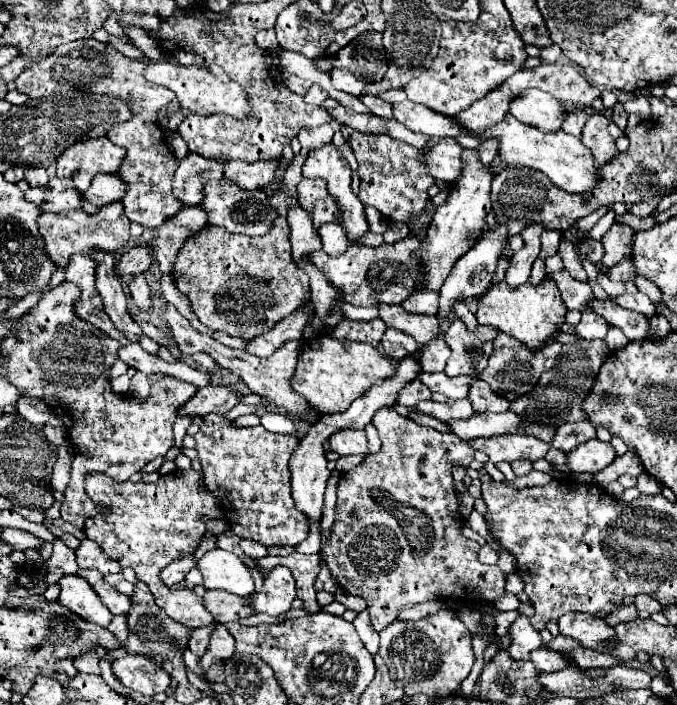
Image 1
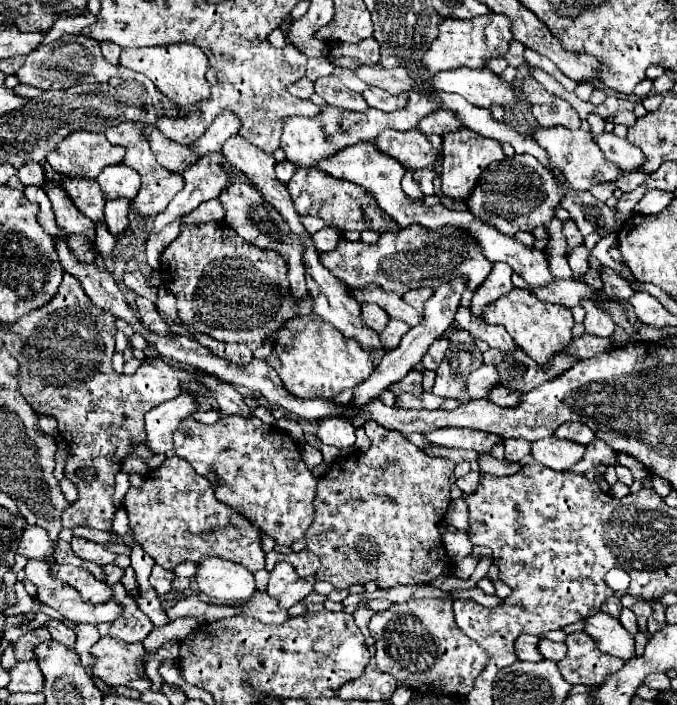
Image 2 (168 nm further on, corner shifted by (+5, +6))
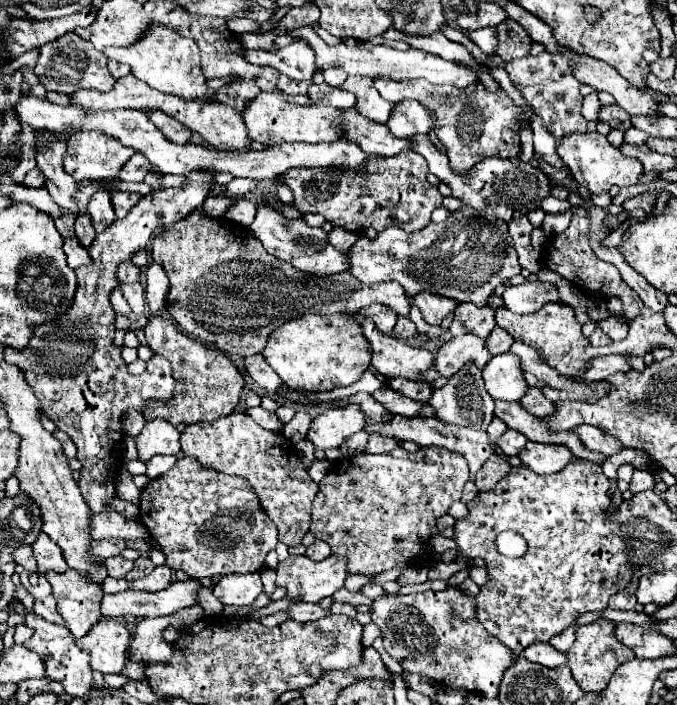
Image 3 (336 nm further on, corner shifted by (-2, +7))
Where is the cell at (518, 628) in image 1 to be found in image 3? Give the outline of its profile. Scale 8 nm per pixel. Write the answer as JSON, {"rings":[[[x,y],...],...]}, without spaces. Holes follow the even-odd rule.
{"rings":[[[533,643],[529,645],[525,651],[523,651],[523,657],[527,661],[533,661],[533,663],[539,663],[543,667],[559,667],[559,665],[565,665],[567,659],[565,655],[561,655],[557,649],[553,649],[549,643]]]}

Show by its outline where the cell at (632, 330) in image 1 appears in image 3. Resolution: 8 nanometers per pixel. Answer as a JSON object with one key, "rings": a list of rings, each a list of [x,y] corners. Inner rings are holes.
{"rings":[[[525,281],[515,287],[507,287],[503,293],[505,307],[509,307],[513,313],[533,313],[547,301],[561,301],[559,289],[555,283],[545,281]]]}

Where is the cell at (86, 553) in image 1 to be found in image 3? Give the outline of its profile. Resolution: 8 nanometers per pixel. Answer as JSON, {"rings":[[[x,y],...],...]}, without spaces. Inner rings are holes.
{"rings":[[[101,539],[101,541],[91,541],[89,543],[89,553],[97,555],[99,559],[109,559],[121,555],[125,549],[125,541],[119,539]]]}

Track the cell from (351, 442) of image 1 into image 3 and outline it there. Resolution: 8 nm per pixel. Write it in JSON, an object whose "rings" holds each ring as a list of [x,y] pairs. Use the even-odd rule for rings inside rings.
{"rings":[[[331,407],[311,421],[307,439],[315,449],[337,449],[347,437],[361,431],[363,425],[365,419],[357,407]]]}

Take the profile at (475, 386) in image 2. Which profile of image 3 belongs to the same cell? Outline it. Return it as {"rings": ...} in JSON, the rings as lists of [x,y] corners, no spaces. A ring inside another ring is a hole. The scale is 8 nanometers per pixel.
{"rings":[[[501,353],[493,357],[483,367],[483,381],[487,387],[487,393],[495,401],[519,401],[521,395],[525,395],[525,381],[521,379],[521,369],[517,363],[517,357],[511,353]]]}

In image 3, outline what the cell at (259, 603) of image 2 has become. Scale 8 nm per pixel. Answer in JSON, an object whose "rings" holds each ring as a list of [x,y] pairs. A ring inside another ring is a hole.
{"rings":[[[293,603],[287,607],[285,611],[293,621],[315,621],[315,619],[321,619],[325,615],[329,615],[327,609],[321,609],[319,605],[313,605],[313,603]]]}

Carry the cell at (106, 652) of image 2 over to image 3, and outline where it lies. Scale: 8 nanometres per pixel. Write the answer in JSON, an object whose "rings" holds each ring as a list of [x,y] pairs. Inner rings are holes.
{"rings":[[[101,619],[89,635],[77,641],[77,645],[91,655],[91,669],[109,675],[121,673],[129,661],[129,645],[133,635],[125,625],[115,619]]]}

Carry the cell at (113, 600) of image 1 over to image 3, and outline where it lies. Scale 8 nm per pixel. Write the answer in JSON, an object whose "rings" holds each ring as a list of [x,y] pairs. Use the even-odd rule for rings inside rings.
{"rings":[[[67,569],[65,573],[49,571],[47,581],[53,587],[53,597],[57,601],[61,617],[67,621],[67,629],[75,635],[75,639],[85,637],[91,627],[101,619],[101,583],[73,569]]]}

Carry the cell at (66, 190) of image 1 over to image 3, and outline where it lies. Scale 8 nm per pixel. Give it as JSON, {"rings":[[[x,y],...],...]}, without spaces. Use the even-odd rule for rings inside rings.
{"rings":[[[99,189],[87,203],[87,211],[93,219],[93,227],[97,233],[105,231],[105,227],[109,227],[109,223],[115,221],[115,213],[113,213],[113,205],[111,205],[111,195],[103,189]]]}

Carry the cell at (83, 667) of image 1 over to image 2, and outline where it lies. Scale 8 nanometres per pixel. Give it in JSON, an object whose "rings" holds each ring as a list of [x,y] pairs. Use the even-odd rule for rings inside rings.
{"rings":[[[48,620],[44,622],[44,628],[52,634],[52,638],[60,640],[62,644],[66,644],[68,648],[74,648],[76,642],[76,634],[72,630],[72,626],[68,622],[60,622],[60,620]]]}

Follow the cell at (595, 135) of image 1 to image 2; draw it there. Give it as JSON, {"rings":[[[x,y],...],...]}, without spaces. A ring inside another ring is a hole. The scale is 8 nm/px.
{"rings":[[[600,134],[600,136],[594,136],[596,144],[602,148],[604,156],[614,162],[618,168],[622,168],[624,172],[634,172],[638,170],[642,164],[644,164],[644,156],[642,156],[642,150],[634,144],[630,144],[628,140],[620,140],[618,136],[614,134]]]}

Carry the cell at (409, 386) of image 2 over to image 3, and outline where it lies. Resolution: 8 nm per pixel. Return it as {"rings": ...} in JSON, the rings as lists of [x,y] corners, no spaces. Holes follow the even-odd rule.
{"rings":[[[393,377],[387,381],[387,385],[393,389],[393,391],[399,391],[407,397],[413,397],[417,401],[427,401],[433,393],[431,385],[429,383],[423,383],[423,381],[409,381],[405,377]]]}

